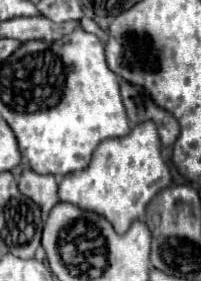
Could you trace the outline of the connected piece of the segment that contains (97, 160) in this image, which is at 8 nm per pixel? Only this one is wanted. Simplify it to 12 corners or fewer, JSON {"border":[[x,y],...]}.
{"border":[[152,122],[104,140],[60,202],[118,234],[172,184]]}

